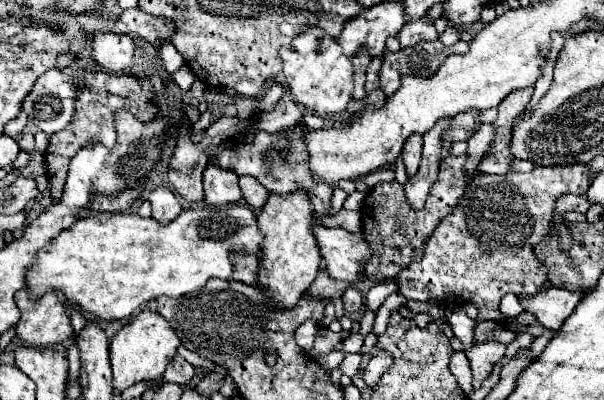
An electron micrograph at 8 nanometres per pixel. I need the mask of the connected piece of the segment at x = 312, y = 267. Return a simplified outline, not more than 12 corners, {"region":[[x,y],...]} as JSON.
{"region":[[307,190],[269,194],[257,216],[261,290],[293,308],[321,252]]}

